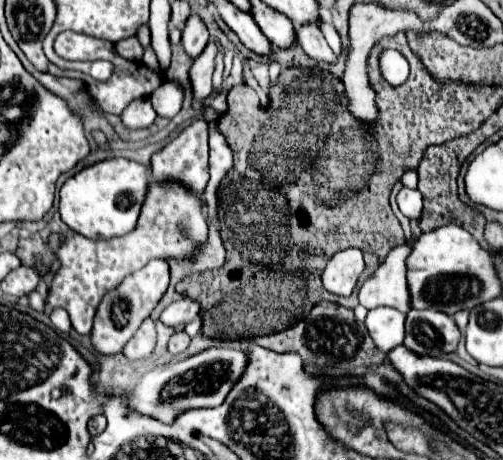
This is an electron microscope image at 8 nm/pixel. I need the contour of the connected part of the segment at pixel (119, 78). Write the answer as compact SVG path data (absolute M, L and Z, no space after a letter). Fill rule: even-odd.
M94 37L91 40L105 42L105 60L115 64L115 72L113 72L111 80L107 80L107 82L93 80L93 86L87 86L89 94L101 106L103 112L119 116L129 106L131 100L149 96L163 83L163 76L159 72L150 70L142 62L131 62L131 60L121 58L115 52L113 43ZM140 68L143 71L140 72ZM141 77L147 78L148 81L141 82Z

